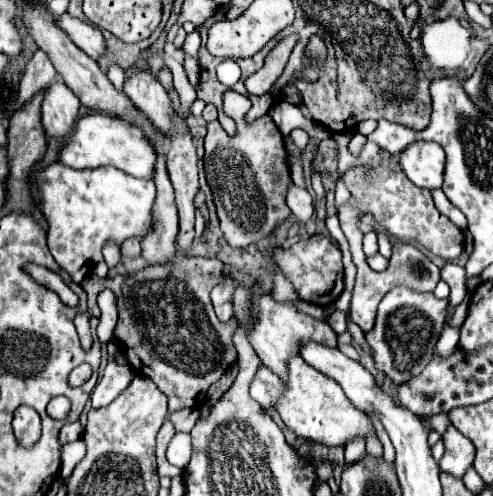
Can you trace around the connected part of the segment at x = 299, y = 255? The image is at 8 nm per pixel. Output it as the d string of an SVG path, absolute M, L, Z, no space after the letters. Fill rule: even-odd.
M322 234L300 240L292 248L284 250L280 268L282 268L284 276L286 276L286 280L294 286L300 300L304 300L304 302L330 304L340 296L340 292L344 288L344 282L342 282L342 252L338 250L336 244L330 242L330 238L326 238ZM336 280L338 280L338 288L334 288ZM332 288L334 288L334 296L326 296L326 302L324 302L322 296L328 294Z

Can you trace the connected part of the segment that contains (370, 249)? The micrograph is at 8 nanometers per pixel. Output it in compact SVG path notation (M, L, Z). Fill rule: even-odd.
M368 232L364 234L364 240L362 240L362 248L364 248L364 256L370 258L378 252L378 244L376 244L376 232Z

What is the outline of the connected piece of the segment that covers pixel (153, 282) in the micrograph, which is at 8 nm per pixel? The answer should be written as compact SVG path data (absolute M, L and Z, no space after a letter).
M176 258L166 264L144 266L136 274L126 276L120 292L116 294L118 324L114 330L130 366L136 374L148 376L168 396L168 412L182 408L200 408L206 402L208 388L218 382L236 358L232 336L238 328L236 320L220 322L210 302L212 280L224 272L224 266L216 258Z

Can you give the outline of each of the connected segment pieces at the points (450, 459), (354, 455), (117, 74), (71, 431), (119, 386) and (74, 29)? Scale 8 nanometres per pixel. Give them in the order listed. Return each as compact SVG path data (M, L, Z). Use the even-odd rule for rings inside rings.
M454 426L448 428L442 440L446 444L446 452L438 462L438 466L442 472L448 472L450 476L462 480L466 470L470 468L470 462L474 462L474 454L476 454L474 444L466 436L456 432Z
M356 438L356 440L350 440L348 446L346 446L346 464L352 464L352 462L358 462L364 458L364 442L362 438Z
M110 64L106 70L106 76L118 90L122 90L122 82L126 78L126 72L124 72L124 68L120 68L120 64Z
M72 422L72 424L64 424L60 430L60 444L70 444L76 442L82 436L82 426L80 422Z
M108 362L104 376L92 390L92 408L102 408L102 406L108 406L110 402L114 402L116 396L120 396L128 388L128 384L134 380L134 376L136 374L132 372L132 368L128 364Z
M64 12L62 16L58 16L54 20L70 36L70 40L80 50L84 50L90 58L98 60L104 54L104 38L102 38L102 32L96 26L90 26L90 24L70 16L68 12Z

